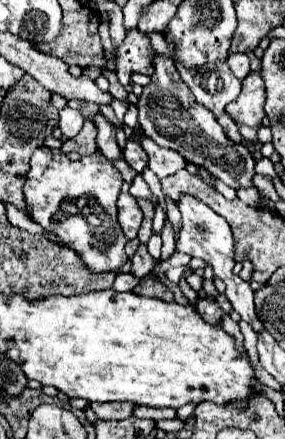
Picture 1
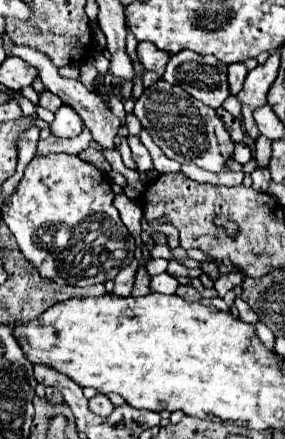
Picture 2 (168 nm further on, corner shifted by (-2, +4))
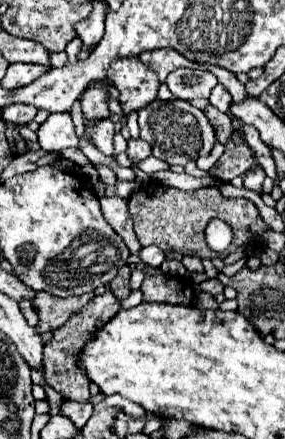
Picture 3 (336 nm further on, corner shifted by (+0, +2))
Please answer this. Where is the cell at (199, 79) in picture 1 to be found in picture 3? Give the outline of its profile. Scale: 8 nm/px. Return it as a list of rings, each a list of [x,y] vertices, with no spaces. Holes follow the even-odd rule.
[[[179,68],[167,76],[165,84],[175,98],[195,100],[195,98],[209,98],[211,90],[217,84],[217,78],[201,68]]]

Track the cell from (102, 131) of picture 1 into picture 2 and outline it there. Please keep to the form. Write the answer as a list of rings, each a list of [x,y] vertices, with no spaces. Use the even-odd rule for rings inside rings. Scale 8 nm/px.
[[[13,46],[13,48],[11,48],[11,54],[23,58],[27,64],[31,64],[31,66],[35,66],[35,68],[39,70],[39,76],[41,76],[41,82],[43,82],[45,90],[49,90],[49,92],[53,92],[55,96],[59,96],[59,98],[63,100],[63,104],[71,106],[71,108],[81,116],[83,124],[91,130],[93,140],[95,140],[101,148],[109,148],[109,150],[115,148],[113,138],[117,136],[117,130],[119,130],[119,126],[121,126],[121,120],[107,108],[107,104],[103,102],[103,98],[101,98],[99,94],[93,94],[91,90],[87,90],[79,80],[67,80],[67,78],[63,78],[63,76],[59,74],[59,68],[53,66],[53,62],[47,58],[47,54],[41,54],[39,50],[33,50],[33,48],[27,48],[27,46]]]

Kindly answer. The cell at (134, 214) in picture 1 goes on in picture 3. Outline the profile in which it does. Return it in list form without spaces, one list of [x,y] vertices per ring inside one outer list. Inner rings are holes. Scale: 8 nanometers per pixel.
[[[101,198],[101,210],[103,210],[103,216],[107,218],[107,222],[115,228],[115,232],[119,232],[119,236],[125,240],[125,244],[129,246],[131,250],[131,256],[139,256],[141,252],[141,244],[135,236],[135,230],[133,230],[133,218],[127,210],[127,200],[123,198]]]

